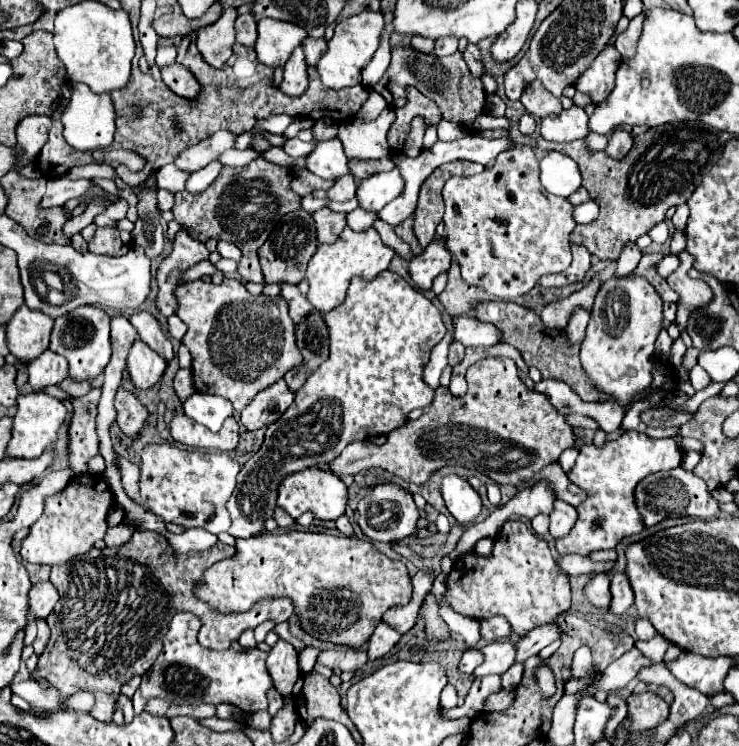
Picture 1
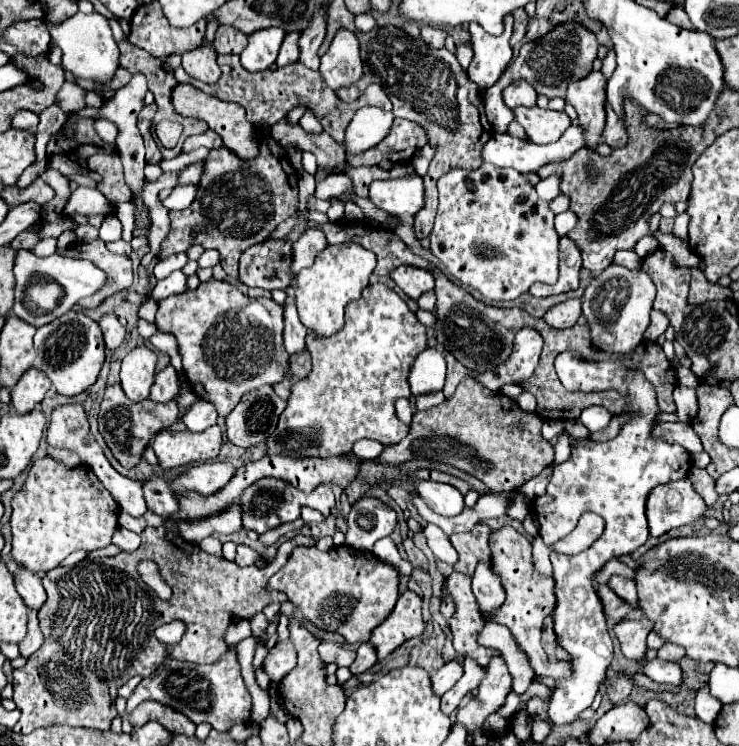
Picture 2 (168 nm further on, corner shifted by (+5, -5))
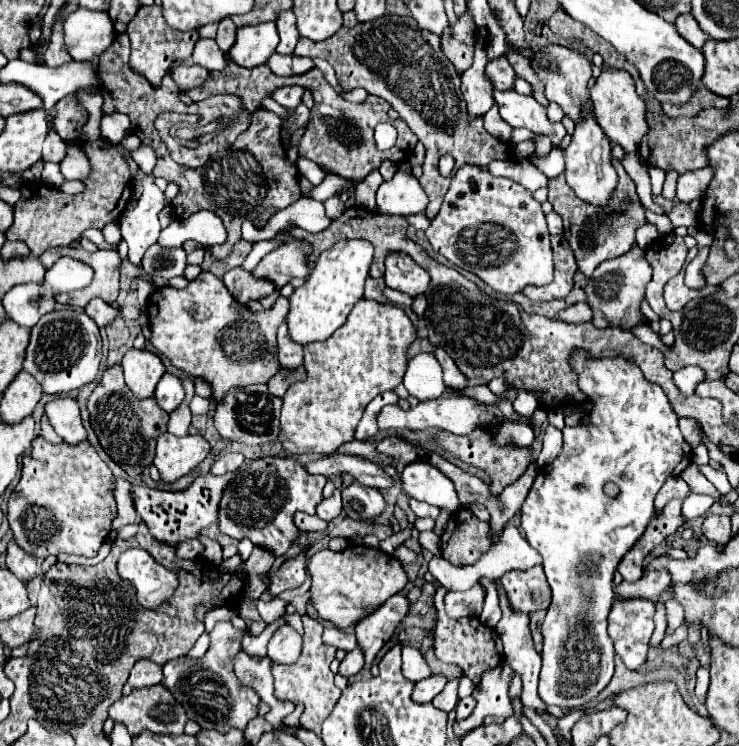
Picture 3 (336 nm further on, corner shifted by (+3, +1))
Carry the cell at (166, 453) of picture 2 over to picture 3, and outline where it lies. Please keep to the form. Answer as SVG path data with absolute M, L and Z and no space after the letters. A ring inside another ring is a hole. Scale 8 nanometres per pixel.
M162 433L156 445L154 465L160 471L160 479L166 483L190 473L200 461L210 453L210 443L202 435L176 437L172 433Z

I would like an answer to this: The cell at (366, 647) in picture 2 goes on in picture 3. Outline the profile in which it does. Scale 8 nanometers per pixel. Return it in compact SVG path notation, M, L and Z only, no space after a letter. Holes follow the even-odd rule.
M356 647L356 649L350 651L350 653L344 657L344 661L340 663L340 675L352 677L352 675L356 675L362 667L364 667L364 653L360 653L358 647Z

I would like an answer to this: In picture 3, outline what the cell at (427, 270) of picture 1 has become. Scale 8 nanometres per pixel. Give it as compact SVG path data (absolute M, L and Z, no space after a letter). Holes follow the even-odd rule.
M390 253L386 257L384 279L390 289L398 289L410 297L424 293L430 285L430 275L404 253Z

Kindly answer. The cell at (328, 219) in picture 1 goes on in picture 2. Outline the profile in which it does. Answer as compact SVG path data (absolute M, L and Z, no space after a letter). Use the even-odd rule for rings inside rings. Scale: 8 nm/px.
M310 225L302 237L294 243L292 249L292 263L290 263L290 273L296 277L302 269L310 267L316 259L316 255L326 249L326 239L322 237L322 231Z

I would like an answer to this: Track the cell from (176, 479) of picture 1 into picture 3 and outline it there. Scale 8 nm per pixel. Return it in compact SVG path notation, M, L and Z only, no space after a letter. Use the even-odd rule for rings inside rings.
M226 453L226 455L222 455L220 459L214 461L210 473L212 475L224 475L224 473L240 469L242 465L244 465L244 455L240 455L240 453Z

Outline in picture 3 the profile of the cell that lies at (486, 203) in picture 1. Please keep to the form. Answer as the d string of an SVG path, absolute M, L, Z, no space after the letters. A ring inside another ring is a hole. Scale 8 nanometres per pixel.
M464 165L454 173L426 237L436 253L478 275L496 293L512 295L526 285L552 283L552 243L540 203L522 185L506 177L494 177L478 165Z

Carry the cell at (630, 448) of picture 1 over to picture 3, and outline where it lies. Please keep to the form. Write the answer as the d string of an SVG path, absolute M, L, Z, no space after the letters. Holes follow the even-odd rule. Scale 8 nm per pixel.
M572 351L568 363L578 375L580 391L588 395L594 409L578 427L562 431L562 453L538 473L524 501L522 531L542 555L542 567L552 587L552 603L542 623L544 647L538 693L546 705L578 709L592 701L614 675L614 645L606 631L606 617L614 601L614 569L646 531L654 515L654 497L662 483L672 475L680 475L692 463L692 447L678 429L678 415L672 411L666 393L660 385L644 379L636 363L628 363L628 359L588 359L580 351ZM606 481L618 485L618 497L608 497L602 491Z

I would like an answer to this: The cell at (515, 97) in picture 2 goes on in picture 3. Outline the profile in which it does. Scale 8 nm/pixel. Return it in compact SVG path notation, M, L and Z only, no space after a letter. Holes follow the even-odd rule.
M506 55L494 59L492 63L488 63L486 67L486 75L492 79L494 89L498 91L508 91L514 89L514 81L516 81L516 73L512 69L512 65L508 63Z

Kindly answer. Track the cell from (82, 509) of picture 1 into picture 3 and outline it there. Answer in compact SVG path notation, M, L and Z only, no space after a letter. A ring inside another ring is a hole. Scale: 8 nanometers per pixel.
M38 437L32 441L30 455L24 455L22 465L24 465L22 477L8 501L8 521L10 521L14 541L28 555L36 559L44 559L48 555L60 555L60 553L94 557L100 545L108 539L112 521L116 519L116 511L118 511L116 499L112 495L114 475L108 469L108 465L98 457L94 447L86 441L80 445L68 445L68 443L50 445L48 441Z

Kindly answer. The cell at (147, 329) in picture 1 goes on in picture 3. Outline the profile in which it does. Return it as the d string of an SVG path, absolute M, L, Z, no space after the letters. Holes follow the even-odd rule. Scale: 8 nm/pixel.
M164 373L164 377L160 379L158 387L156 387L156 393L154 393L156 401L160 403L160 407L168 413L172 413L184 399L184 389L182 389L182 383L176 375L170 375L170 373Z

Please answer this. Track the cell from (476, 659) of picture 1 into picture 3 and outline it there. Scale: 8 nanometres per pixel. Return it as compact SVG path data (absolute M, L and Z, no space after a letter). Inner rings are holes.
M442 673L440 675L430 675L430 677L426 677L426 679L416 683L412 699L416 703L428 703L446 687L446 683L448 683L448 679Z

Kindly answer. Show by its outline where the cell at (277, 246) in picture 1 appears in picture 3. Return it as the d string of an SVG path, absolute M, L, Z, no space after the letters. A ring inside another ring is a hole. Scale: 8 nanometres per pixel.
M242 267L230 269L222 279L228 291L244 305L248 305L248 301L252 299L266 297L278 289L274 283L268 283L268 279L254 277L250 271L244 271Z

